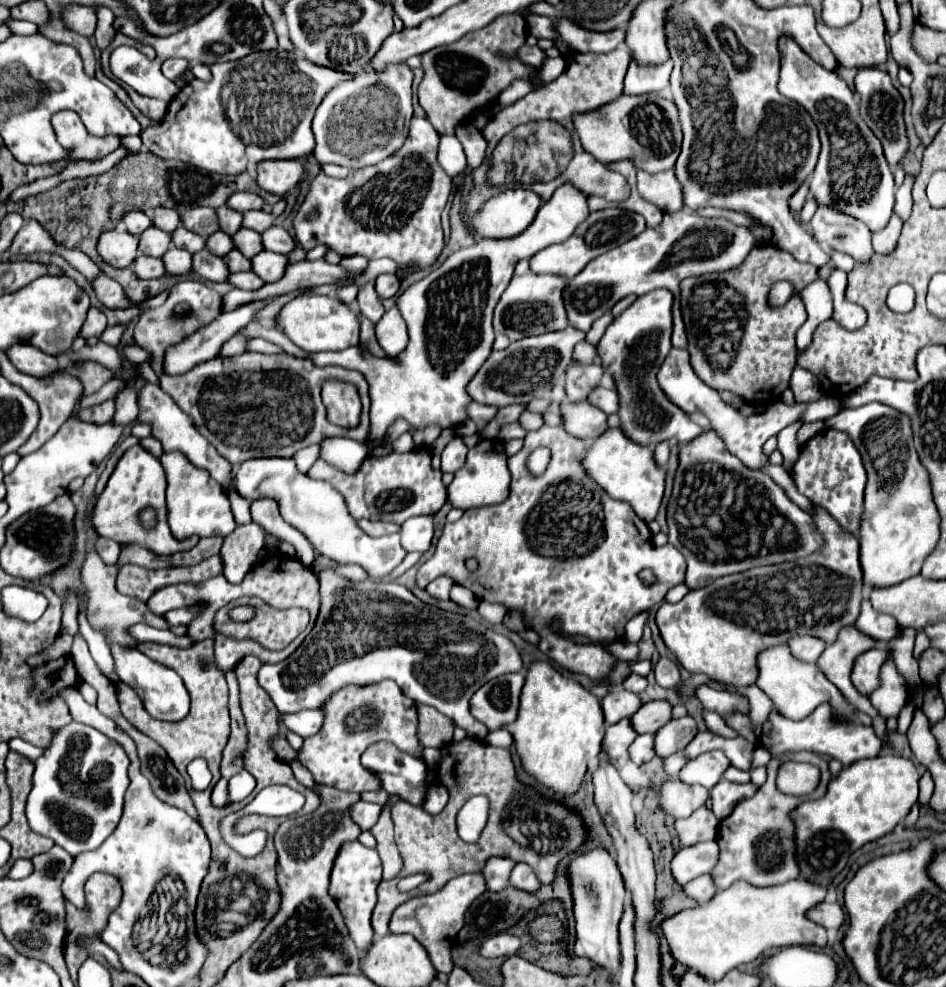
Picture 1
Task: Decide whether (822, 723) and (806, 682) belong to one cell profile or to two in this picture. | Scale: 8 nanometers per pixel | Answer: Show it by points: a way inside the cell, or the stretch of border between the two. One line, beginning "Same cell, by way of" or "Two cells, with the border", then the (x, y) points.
Two cells, with the border (774, 709), (790, 720), (800, 721), (810, 716), (818, 706), (826, 703), (831, 705), (834, 718), (840, 722), (852, 723), (855, 721)

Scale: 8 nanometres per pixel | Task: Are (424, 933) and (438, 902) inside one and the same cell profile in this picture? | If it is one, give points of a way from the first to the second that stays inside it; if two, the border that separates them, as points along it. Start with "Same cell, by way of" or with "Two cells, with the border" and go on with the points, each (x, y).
Same cell, by way of (432, 919)

